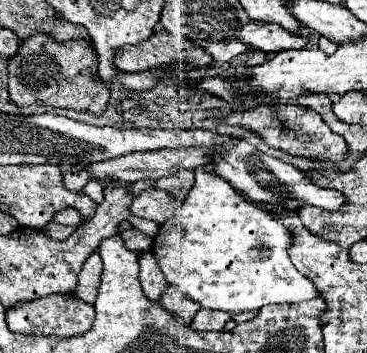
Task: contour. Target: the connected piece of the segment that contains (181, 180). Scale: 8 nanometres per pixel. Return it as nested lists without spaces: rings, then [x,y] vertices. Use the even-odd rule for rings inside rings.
[[[179,169],[173,175],[155,179],[153,187],[157,187],[157,189],[187,189],[189,191],[193,187],[193,181],[195,181],[193,169]]]

